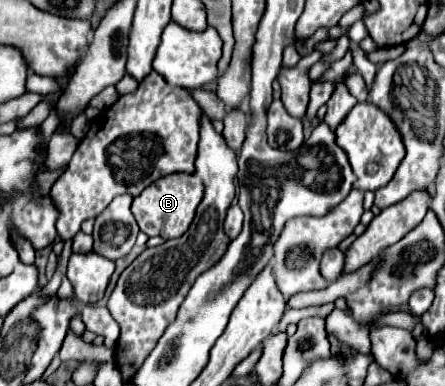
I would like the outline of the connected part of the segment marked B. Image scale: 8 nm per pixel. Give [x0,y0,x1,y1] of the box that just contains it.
[131,174,203,240]

